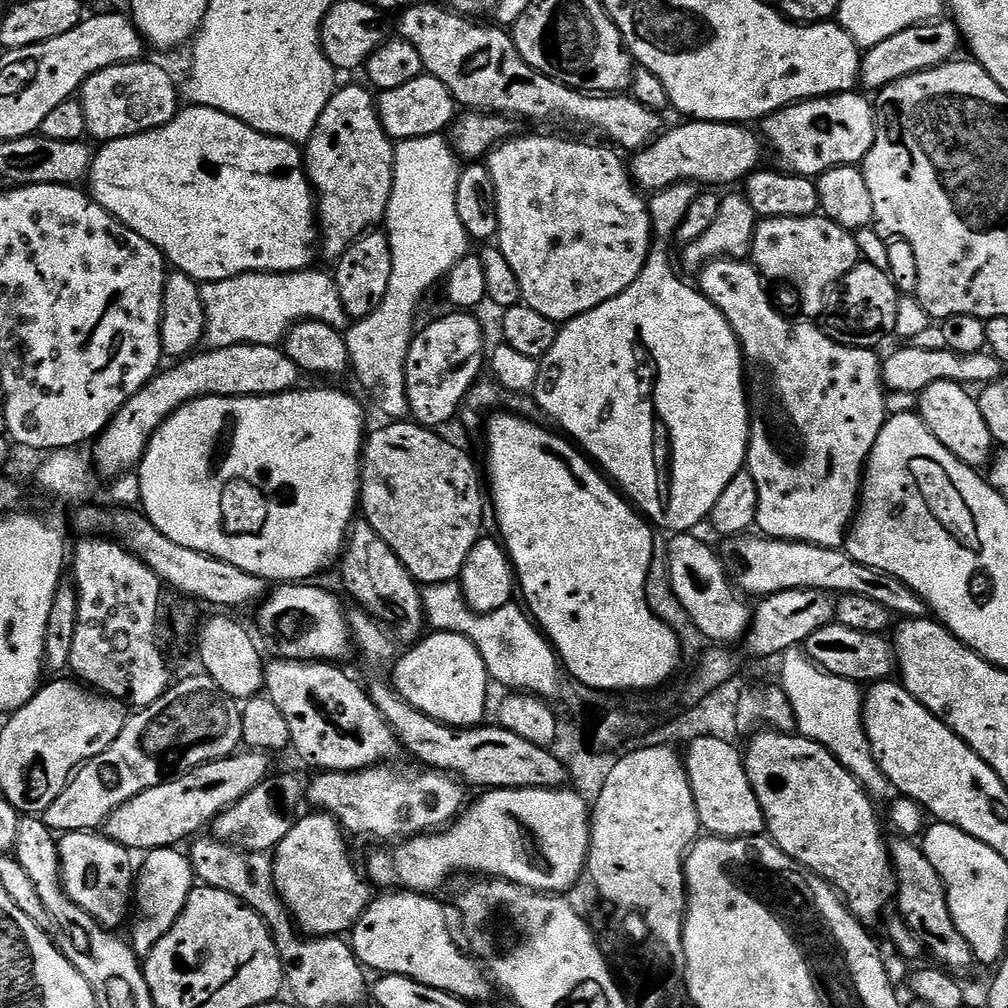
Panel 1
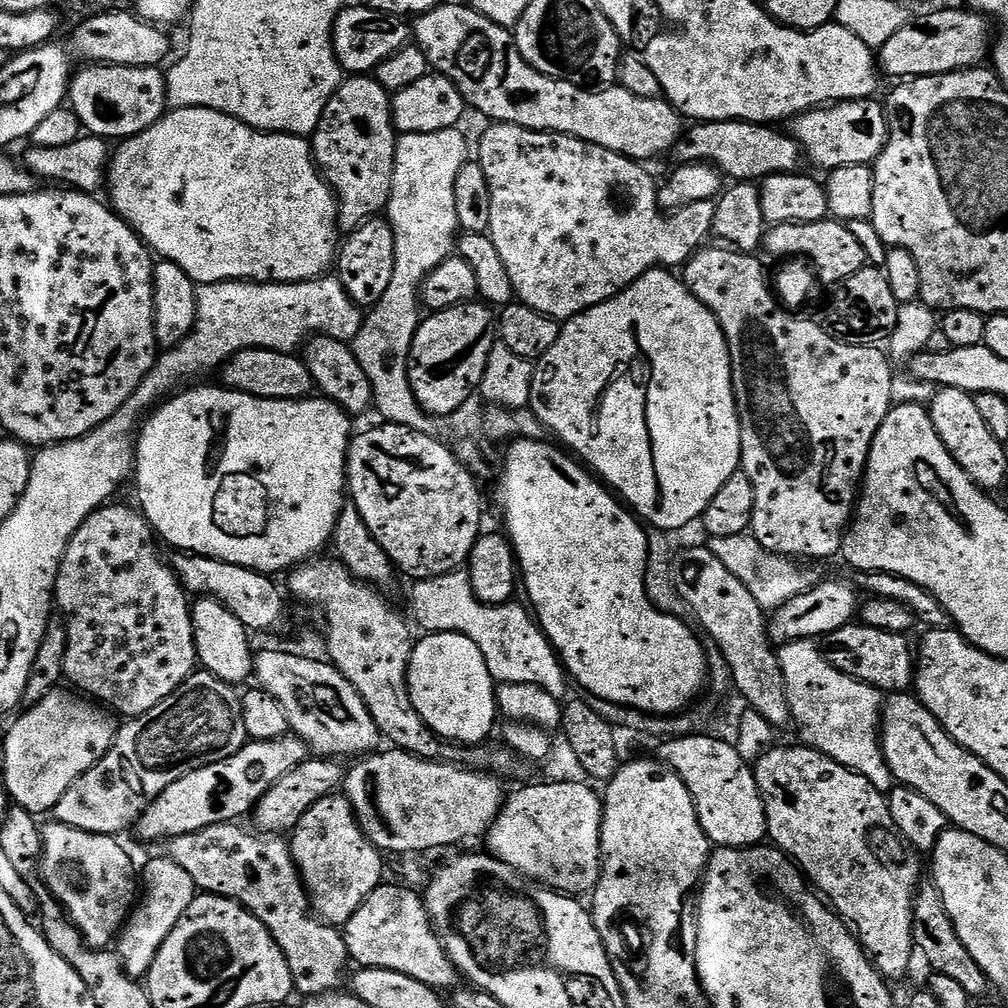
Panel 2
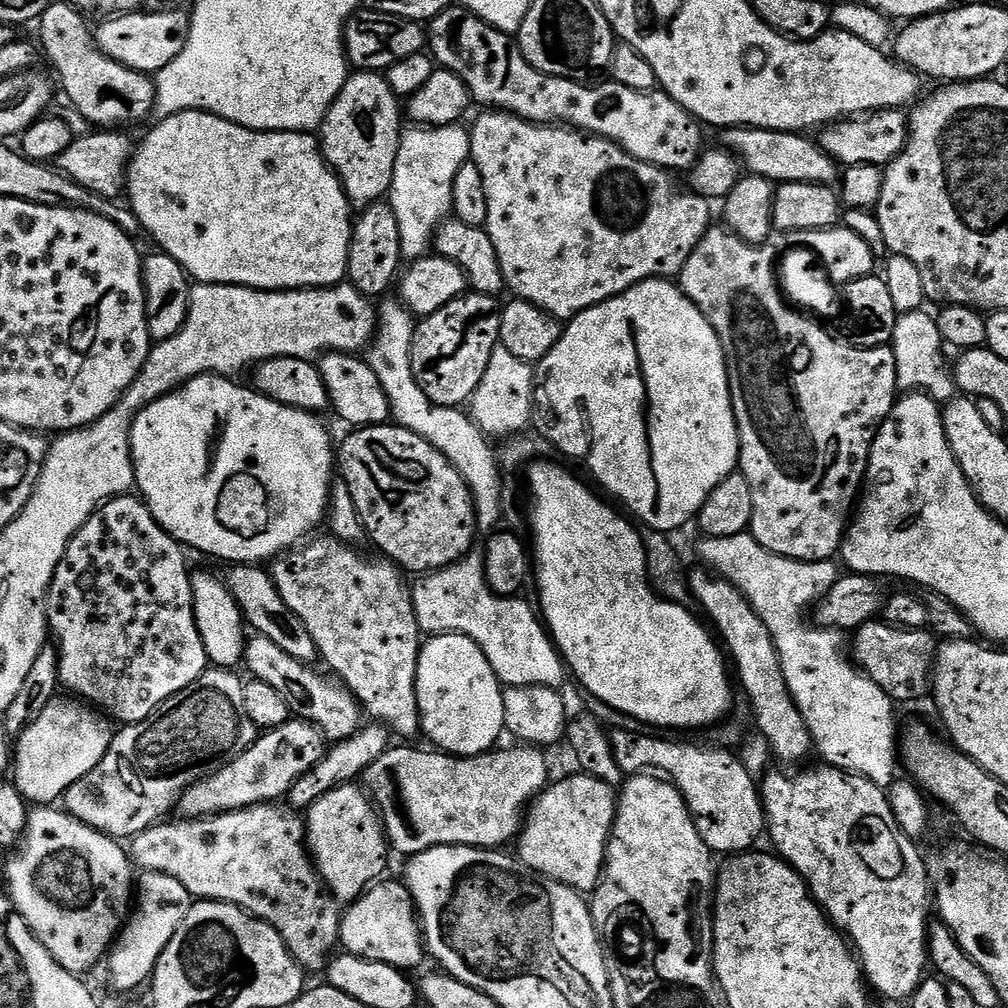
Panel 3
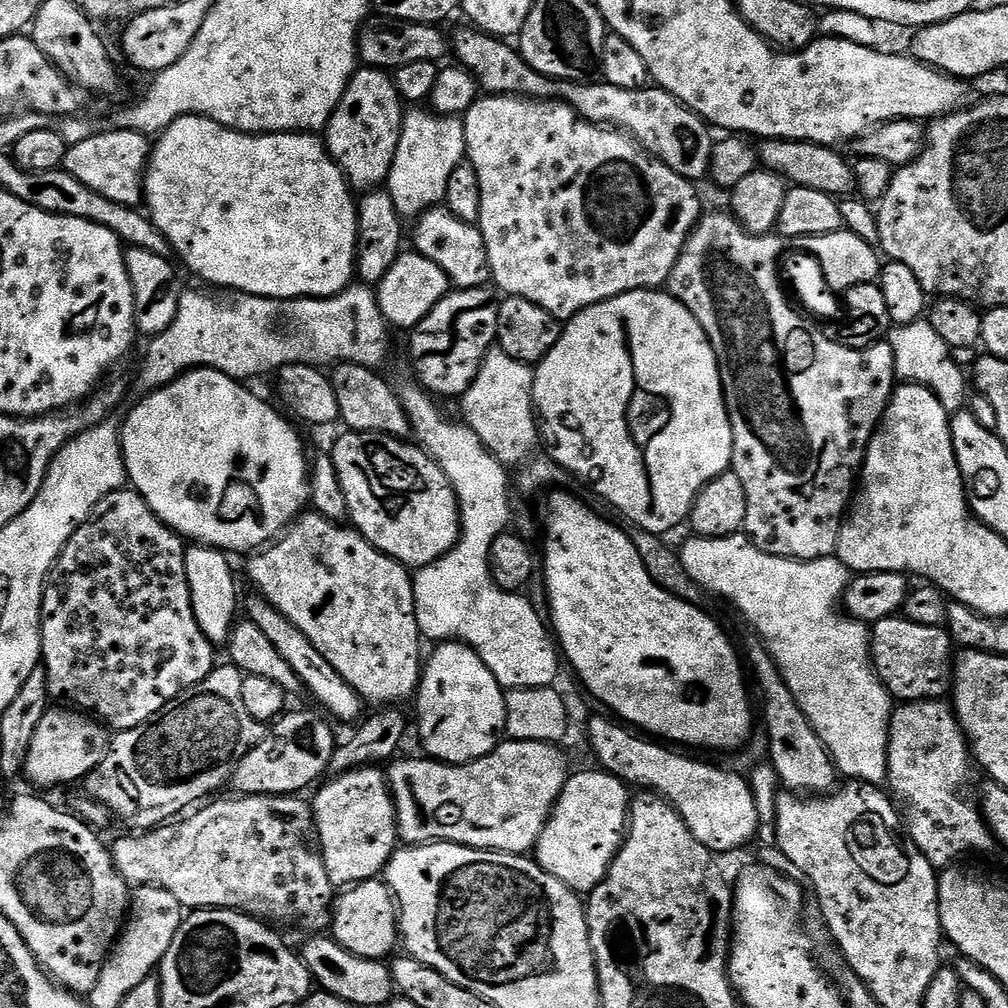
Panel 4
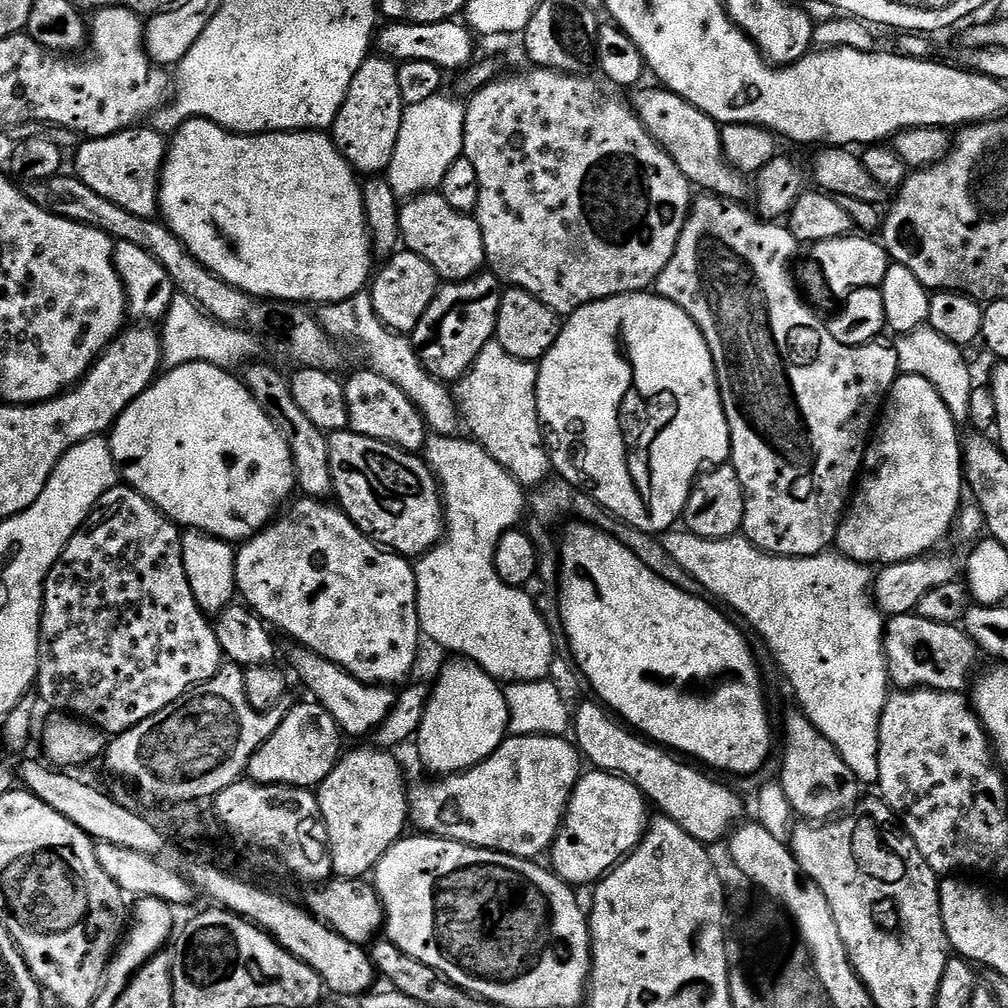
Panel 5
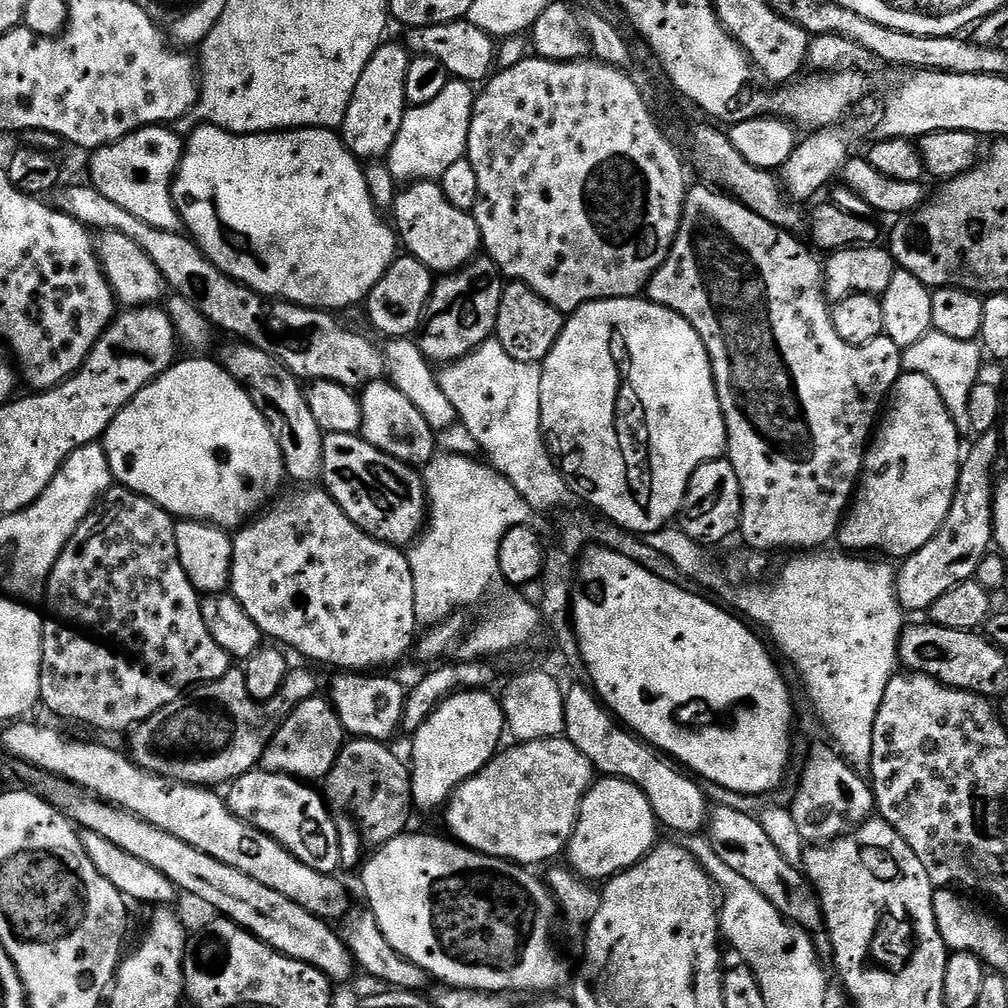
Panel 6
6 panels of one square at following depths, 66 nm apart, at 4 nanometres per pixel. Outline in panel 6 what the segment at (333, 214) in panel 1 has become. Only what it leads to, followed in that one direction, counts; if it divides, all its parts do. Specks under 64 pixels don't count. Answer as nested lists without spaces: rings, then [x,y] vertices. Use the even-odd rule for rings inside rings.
[[[381,43],[370,62],[366,62],[366,70],[362,70],[362,78],[358,78],[358,86],[354,86],[352,91],[344,123],[338,129],[344,147],[364,162],[376,162],[387,157],[402,128],[405,109],[409,107],[404,95],[410,53],[403,43],[388,43]]]

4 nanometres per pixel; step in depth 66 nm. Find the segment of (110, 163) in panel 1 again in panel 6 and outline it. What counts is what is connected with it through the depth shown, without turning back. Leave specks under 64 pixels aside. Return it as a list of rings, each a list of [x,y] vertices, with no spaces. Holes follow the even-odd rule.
[[[201,123],[200,128],[196,128],[192,132],[192,137],[187,137],[184,145],[184,157],[180,160],[180,168],[176,172],[176,178],[172,182],[172,201],[180,215],[180,223],[186,229],[187,235],[196,241],[197,246],[204,251],[204,256],[214,266],[218,266],[218,270],[222,270],[228,276],[232,276],[240,284],[245,284],[247,288],[252,288],[265,298],[279,298],[287,300],[289,304],[300,304],[303,308],[318,308],[321,310],[336,310],[332,308],[348,308],[351,304],[367,301],[368,293],[372,287],[379,282],[386,274],[386,270],[392,265],[392,261],[398,256],[398,237],[394,231],[393,225],[387,219],[383,220],[381,209],[376,207],[375,202],[370,198],[370,190],[366,190],[366,178],[364,177],[364,168],[361,161],[353,156],[347,148],[344,147],[344,141],[333,129],[330,128],[293,128],[291,130],[281,130],[279,132],[255,132],[253,136],[240,136],[236,132],[227,132],[224,128],[219,128],[213,124]]]

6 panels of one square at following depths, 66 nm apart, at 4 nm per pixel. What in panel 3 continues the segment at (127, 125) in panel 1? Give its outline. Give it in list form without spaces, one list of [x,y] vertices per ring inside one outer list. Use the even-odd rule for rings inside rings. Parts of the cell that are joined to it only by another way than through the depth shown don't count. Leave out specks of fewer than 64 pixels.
[[[49,3],[38,18],[40,44],[50,63],[60,75],[60,84],[68,100],[92,123],[104,130],[116,130],[120,124],[136,124],[156,107],[156,82],[149,73],[135,72],[104,55],[96,46],[89,21],[72,7],[71,3]]]

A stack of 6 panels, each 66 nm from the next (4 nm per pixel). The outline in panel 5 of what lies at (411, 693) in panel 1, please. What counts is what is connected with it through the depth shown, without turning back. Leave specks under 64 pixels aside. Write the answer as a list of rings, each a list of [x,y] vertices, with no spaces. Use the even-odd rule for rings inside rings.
[[[471,662],[448,664],[430,688],[420,730],[414,737],[420,760],[436,778],[465,772],[481,764],[509,735],[504,688],[490,674]]]

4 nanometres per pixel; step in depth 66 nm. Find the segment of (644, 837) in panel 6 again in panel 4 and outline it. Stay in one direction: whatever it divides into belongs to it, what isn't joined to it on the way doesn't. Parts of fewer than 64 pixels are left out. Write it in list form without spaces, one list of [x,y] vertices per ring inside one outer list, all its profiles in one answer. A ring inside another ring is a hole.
[[[573,771],[569,775],[567,782],[564,783],[560,799],[553,806],[552,815],[548,817],[546,826],[534,849],[536,863],[577,894],[591,894],[604,881],[612,859],[615,858],[621,844],[624,843],[630,815],[629,785],[610,772],[595,771]]]

